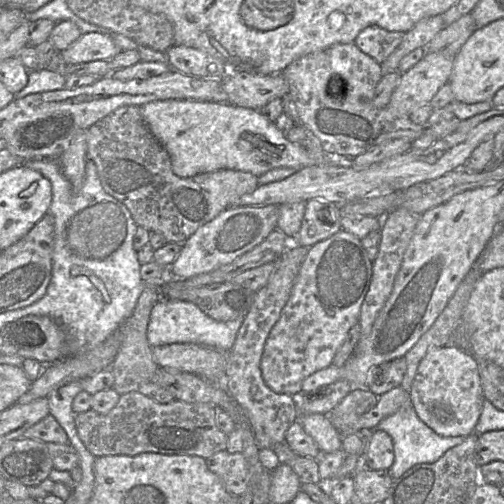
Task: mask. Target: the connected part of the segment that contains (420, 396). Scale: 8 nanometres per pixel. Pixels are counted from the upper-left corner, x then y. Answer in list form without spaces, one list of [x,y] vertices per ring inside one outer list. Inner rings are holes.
[[[455,346],[429,349],[418,365],[409,392],[418,417],[438,435],[467,437],[474,433],[485,396],[478,361],[469,352]]]

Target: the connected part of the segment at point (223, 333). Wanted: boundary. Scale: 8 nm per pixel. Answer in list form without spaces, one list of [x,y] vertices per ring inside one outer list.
[[[161,297],[151,310],[146,337],[152,347],[172,343],[193,343],[228,353],[243,321],[244,317],[226,322],[217,321],[190,301]]]

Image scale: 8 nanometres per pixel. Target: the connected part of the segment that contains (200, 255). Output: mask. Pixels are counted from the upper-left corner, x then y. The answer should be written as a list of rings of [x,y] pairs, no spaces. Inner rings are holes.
[[[278,205],[230,207],[199,227],[183,243],[176,260],[166,268],[170,268],[173,278],[187,279],[230,264],[259,245],[276,229],[278,217]]]

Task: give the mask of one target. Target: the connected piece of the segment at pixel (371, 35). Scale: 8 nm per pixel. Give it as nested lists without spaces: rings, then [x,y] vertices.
[[[369,26],[358,34],[354,44],[381,64],[398,47],[405,33],[388,31],[379,26]]]

